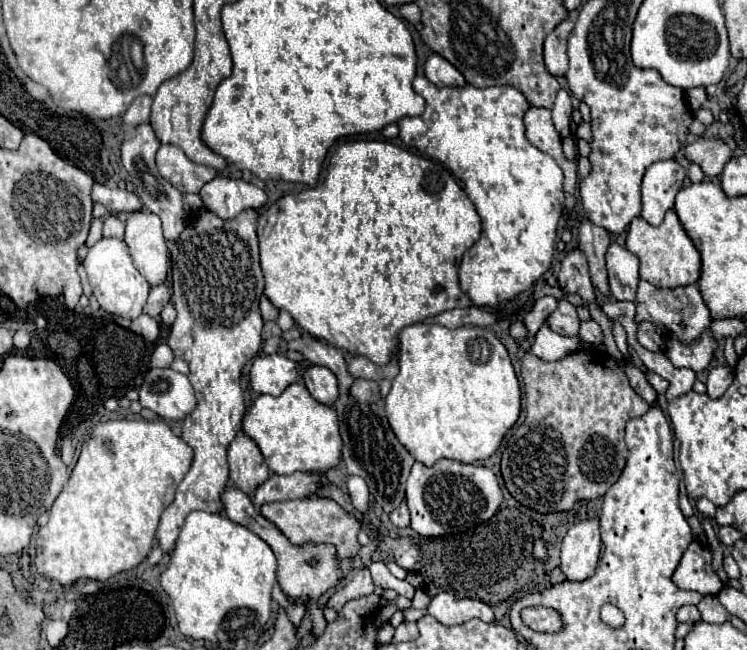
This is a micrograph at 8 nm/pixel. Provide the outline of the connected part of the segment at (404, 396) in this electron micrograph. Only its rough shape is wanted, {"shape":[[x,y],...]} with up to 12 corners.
{"shape":[[411,324],[385,398],[417,462],[487,460],[517,422],[505,346]]}

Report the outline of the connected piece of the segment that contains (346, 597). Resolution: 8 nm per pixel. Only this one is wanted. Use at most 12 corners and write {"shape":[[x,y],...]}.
{"shape":[[361,568],[339,586],[327,606],[339,612],[349,600],[371,594],[373,580]]}

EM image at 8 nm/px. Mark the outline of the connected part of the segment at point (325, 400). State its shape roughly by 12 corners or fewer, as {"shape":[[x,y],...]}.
{"shape":[[325,366],[303,372],[307,390],[331,406],[339,396],[337,378]]}

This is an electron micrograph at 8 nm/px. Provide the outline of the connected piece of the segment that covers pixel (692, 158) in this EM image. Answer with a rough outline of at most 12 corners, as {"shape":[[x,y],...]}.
{"shape":[[699,138],[683,152],[705,176],[719,176],[731,158],[719,138]]}

